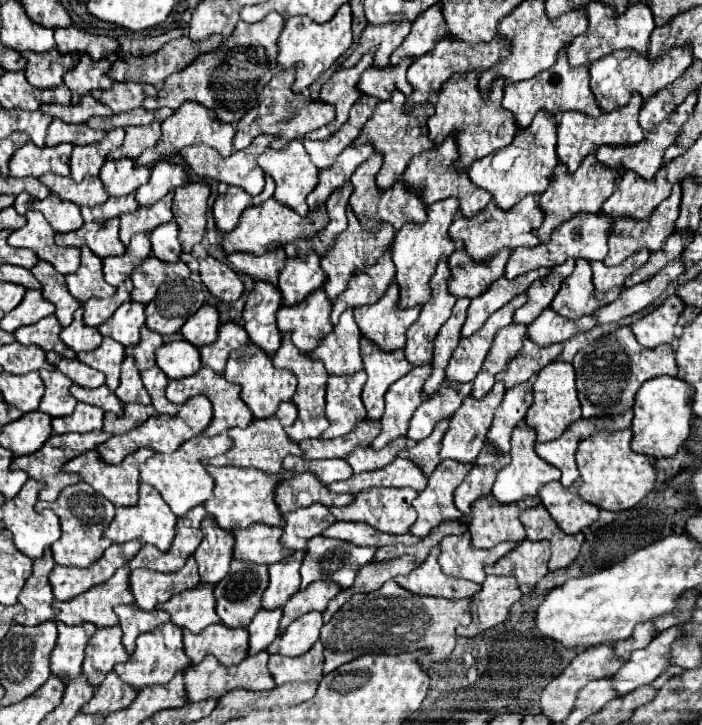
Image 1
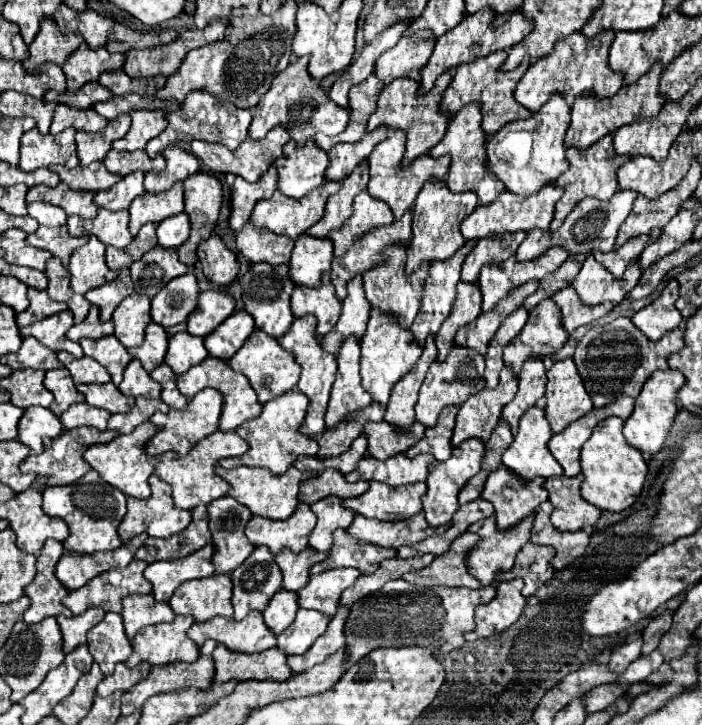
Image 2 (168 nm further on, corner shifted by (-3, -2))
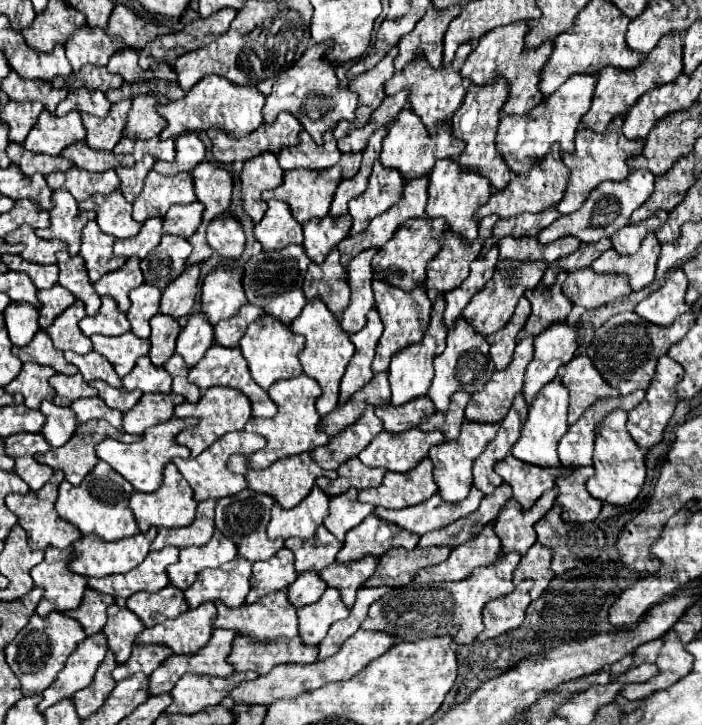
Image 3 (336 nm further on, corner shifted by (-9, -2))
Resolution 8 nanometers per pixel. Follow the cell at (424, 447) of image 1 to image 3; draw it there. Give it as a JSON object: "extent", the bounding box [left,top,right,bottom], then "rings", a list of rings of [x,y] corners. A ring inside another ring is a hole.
{"extent":[421,391,469,439],"rings":[[[455,391],[455,395],[451,395],[451,405],[445,413],[435,413],[427,419],[423,419],[421,427],[423,431],[433,431],[439,429],[443,431],[445,439],[455,439],[459,437],[459,427],[465,419],[465,405],[469,401],[469,393],[467,391]]]}

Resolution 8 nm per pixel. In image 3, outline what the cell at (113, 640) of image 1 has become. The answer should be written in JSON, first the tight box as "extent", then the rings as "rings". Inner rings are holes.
{"extent":[103,605,145,663],"rings":[[[111,605],[107,615],[109,619],[107,619],[107,625],[103,627],[103,633],[107,635],[109,649],[115,653],[117,663],[125,663],[131,657],[133,643],[137,635],[145,629],[145,625],[127,607]]]}

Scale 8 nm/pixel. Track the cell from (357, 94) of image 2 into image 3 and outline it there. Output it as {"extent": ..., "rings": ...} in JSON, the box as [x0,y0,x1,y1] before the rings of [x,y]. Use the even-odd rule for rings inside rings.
{"extent":[333,47,397,139],"rings":[[[391,47],[385,57],[369,71],[363,75],[357,75],[349,81],[349,89],[359,95],[359,103],[355,109],[355,119],[353,121],[339,121],[333,135],[335,139],[341,139],[351,127],[363,127],[369,119],[371,113],[381,105],[385,97],[385,81],[389,81],[395,75],[393,59],[397,55],[397,47]]]}

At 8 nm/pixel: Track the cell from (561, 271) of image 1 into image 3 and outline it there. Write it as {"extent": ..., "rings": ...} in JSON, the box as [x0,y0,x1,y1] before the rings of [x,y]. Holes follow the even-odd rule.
{"extent":[543,239,611,285],"rings":[[[601,239],[601,241],[595,241],[595,243],[581,243],[575,253],[565,255],[561,261],[549,265],[549,269],[543,275],[543,283],[551,285],[559,271],[575,271],[583,265],[591,265],[607,249],[611,249],[611,239]]]}

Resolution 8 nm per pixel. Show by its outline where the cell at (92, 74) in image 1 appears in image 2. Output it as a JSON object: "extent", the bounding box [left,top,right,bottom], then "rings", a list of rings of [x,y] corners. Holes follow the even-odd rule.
{"extent":[63,43,125,91],"rings":[[[85,43],[81,45],[81,51],[75,51],[73,57],[69,57],[69,63],[65,63],[63,73],[67,75],[67,91],[77,91],[85,83],[97,81],[101,73],[105,71],[117,71],[125,63],[125,55],[121,53],[109,53],[103,49],[89,49]]]}

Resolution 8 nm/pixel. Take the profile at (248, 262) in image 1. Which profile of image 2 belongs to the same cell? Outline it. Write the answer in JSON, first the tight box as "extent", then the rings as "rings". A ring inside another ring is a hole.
{"extent":[237,223,293,267],"rings":[[[247,223],[237,233],[237,249],[249,263],[269,263],[279,267],[289,263],[293,251],[293,239],[285,235],[273,235],[271,231],[257,231],[251,223]]]}

